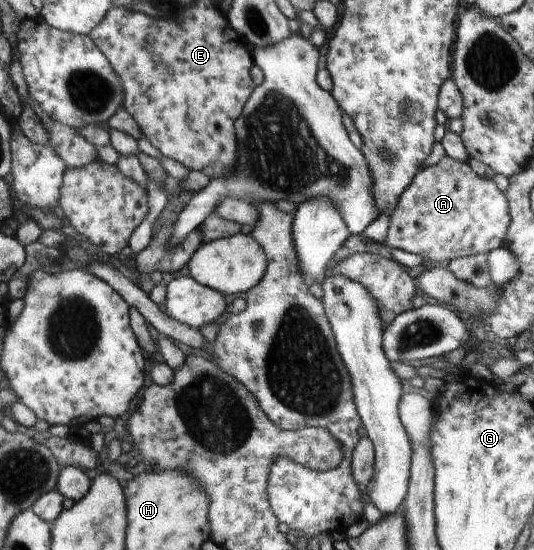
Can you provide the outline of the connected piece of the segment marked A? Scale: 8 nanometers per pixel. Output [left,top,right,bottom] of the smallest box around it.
[382,156,511,264]

